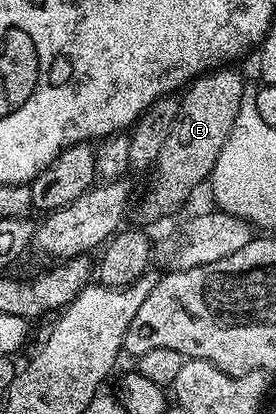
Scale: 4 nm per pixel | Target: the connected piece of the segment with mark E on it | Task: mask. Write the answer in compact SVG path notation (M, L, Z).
M233 68L211 70L189 83L180 95L181 107L175 116L171 136L167 136L167 144L163 152L159 152L151 170L153 179L141 198L143 217L161 218L164 214L175 213L192 196L193 189L204 178L206 181L212 175L219 160L219 152L223 144L227 144L227 136L231 136L235 116L239 116L239 104L243 100L245 89L247 82L244 82Z

